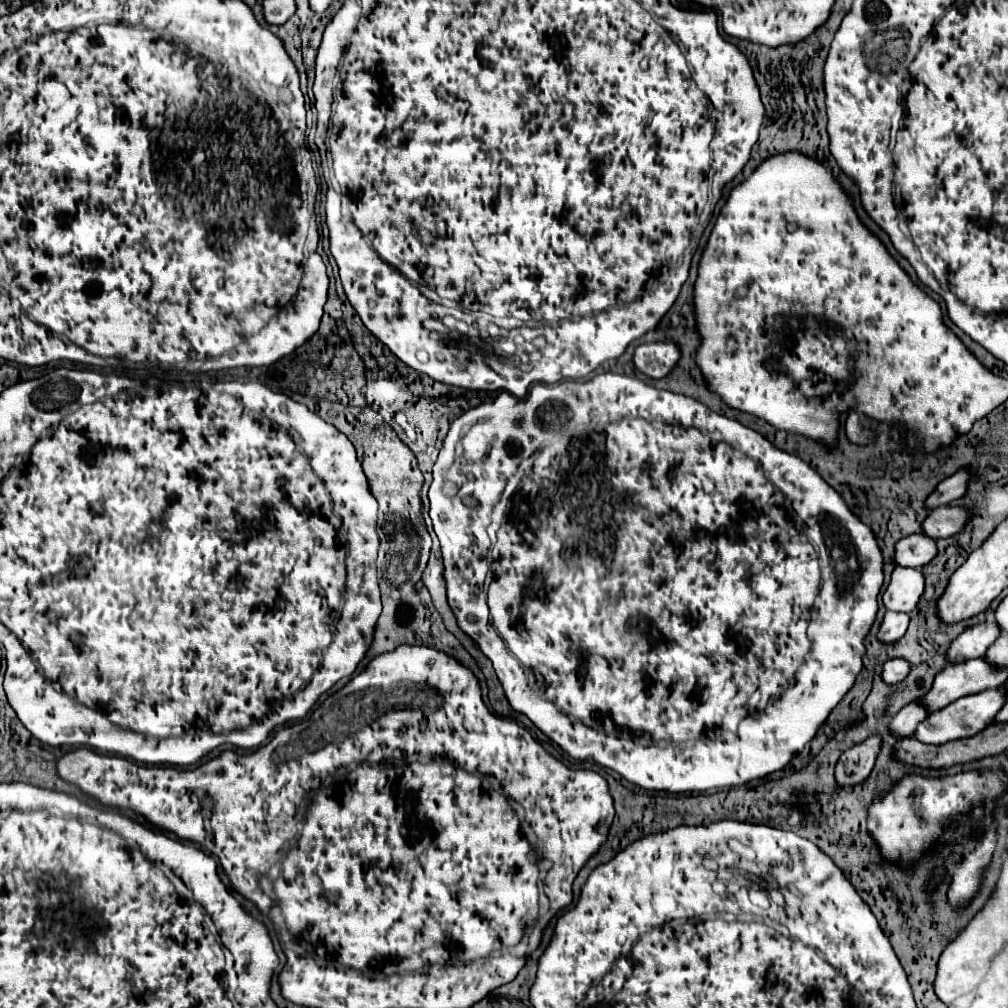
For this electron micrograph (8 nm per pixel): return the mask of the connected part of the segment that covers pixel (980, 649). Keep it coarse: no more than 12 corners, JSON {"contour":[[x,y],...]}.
{"contour":[[994,621],[968,627],[946,651],[948,663],[982,657],[998,639]]}

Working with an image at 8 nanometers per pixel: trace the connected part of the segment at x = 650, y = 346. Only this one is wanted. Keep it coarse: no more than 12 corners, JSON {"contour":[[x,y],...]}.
{"contour":[[644,343],[634,365],[652,379],[666,377],[680,359],[676,343]]}

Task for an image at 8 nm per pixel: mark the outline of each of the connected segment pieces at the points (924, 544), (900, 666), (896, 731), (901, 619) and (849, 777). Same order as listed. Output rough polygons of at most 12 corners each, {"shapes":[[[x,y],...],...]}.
{"shapes":[[[908,535],[894,547],[894,563],[920,569],[936,555],[936,541]],[[890,659],[882,667],[886,685],[900,683],[910,671],[904,659]],[[910,703],[890,719],[894,737],[910,737],[926,709]],[[886,611],[878,641],[896,643],[908,629],[908,615]],[[880,737],[844,751],[834,771],[838,787],[870,775]]]}

